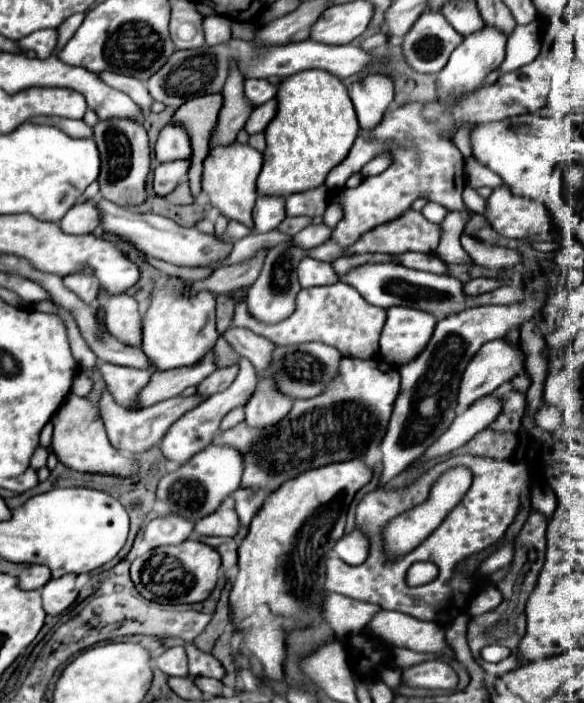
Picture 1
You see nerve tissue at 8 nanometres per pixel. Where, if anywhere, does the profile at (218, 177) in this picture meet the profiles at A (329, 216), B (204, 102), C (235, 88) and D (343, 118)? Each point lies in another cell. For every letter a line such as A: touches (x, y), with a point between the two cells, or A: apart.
A: apart
B: touches (202, 170)
C: touches (222, 144)
D: touches (258, 175)

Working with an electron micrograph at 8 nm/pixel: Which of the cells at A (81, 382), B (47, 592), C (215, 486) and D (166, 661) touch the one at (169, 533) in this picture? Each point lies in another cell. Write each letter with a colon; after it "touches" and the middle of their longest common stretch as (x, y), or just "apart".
A: apart
B: apart
C: touches (186, 518)
D: apart

